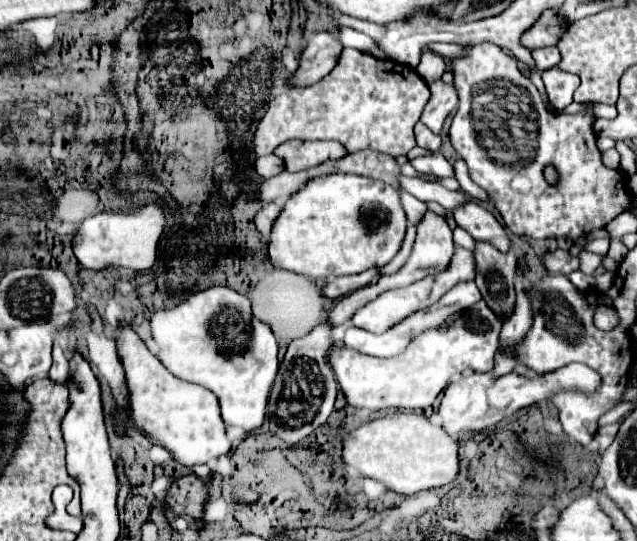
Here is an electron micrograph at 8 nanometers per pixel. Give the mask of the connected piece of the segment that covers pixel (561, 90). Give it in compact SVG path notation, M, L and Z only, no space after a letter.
M549 68L543 72L543 82L549 94L549 100L555 108L563 110L573 102L573 92L579 86L579 78L571 72Z

